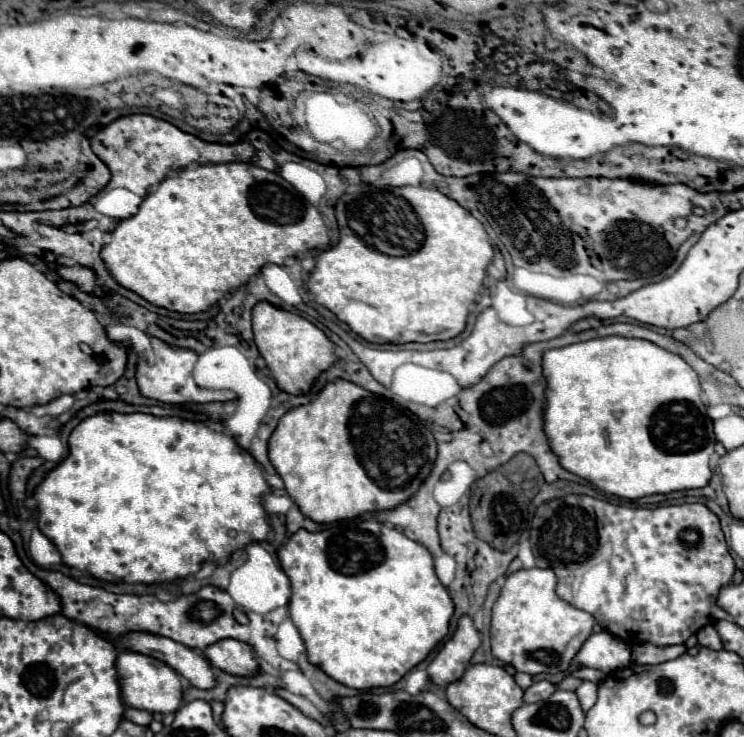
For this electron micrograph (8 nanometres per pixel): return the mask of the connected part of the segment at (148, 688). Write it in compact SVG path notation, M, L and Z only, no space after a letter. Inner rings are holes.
M123 651L115 659L115 671L121 687L121 699L127 707L145 709L151 713L175 713L183 701L181 677L163 661L145 657L143 653Z

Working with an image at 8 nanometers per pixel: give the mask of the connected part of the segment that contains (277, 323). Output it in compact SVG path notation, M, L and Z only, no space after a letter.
M259 301L253 307L253 335L255 345L265 359L277 387L291 395L303 395L311 389L313 381L329 369L337 357L333 351L333 343L327 339L327 335L303 319L301 315L295 315L287 309L279 309L267 301Z

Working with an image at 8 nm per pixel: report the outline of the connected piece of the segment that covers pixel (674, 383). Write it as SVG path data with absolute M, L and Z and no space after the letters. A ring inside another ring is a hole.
M611 335L549 349L541 367L547 381L543 431L563 469L621 499L699 489L709 483L709 461L715 453L713 421L707 417L697 373L679 355L647 339Z

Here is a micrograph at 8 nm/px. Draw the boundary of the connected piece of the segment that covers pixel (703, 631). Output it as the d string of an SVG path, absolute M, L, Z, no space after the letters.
M713 625L701 628L697 634L698 643L703 647L708 647L715 651L723 649L723 643Z

